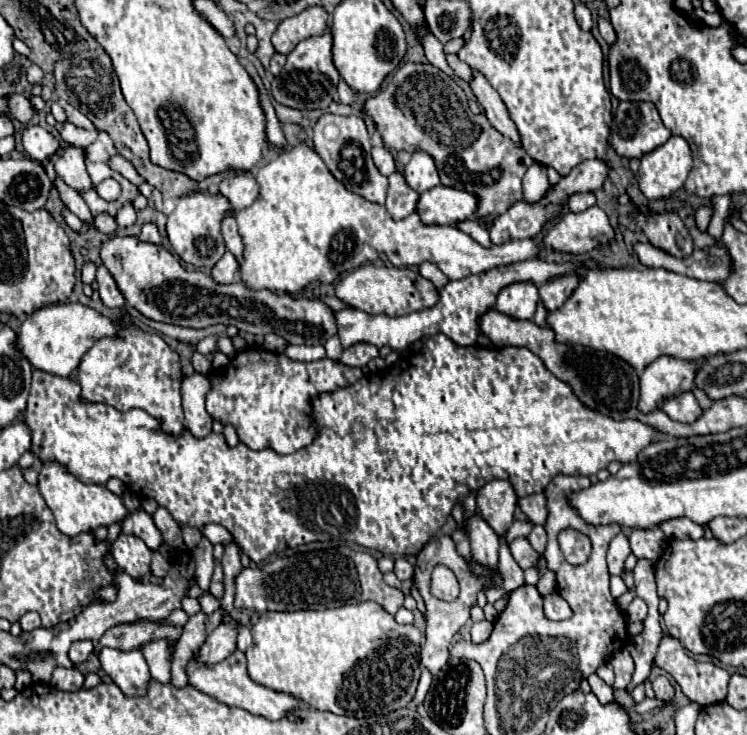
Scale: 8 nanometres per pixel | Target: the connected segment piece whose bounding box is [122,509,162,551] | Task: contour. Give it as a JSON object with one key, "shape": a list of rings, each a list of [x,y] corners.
{"shape":[[[142,509],[130,513],[130,515],[122,521],[122,533],[140,537],[152,551],[156,551],[156,549],[160,547],[160,543],[162,543],[162,535],[160,535],[160,531],[156,529],[152,517],[150,517],[146,511],[142,511]]]}

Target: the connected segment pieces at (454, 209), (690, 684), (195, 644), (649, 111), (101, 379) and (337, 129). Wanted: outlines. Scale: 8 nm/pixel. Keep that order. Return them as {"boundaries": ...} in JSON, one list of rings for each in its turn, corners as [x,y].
{"boundaries":[[[[432,187],[420,193],[416,213],[424,225],[458,225],[476,213],[476,197],[452,187]]],[[[664,635],[662,637],[660,647],[658,647],[658,655],[654,659],[654,665],[660,667],[660,669],[664,669],[666,673],[670,673],[676,679],[676,683],[682,687],[684,695],[690,701],[694,699],[694,703],[698,703],[700,707],[708,707],[708,705],[714,705],[714,703],[722,703],[726,699],[726,685],[728,685],[730,675],[724,669],[720,669],[720,667],[712,665],[712,663],[694,661],[692,657],[688,657],[684,653],[680,641],[672,639],[670,635]]],[[[220,607],[218,611],[206,615],[206,613],[196,613],[188,619],[184,625],[184,635],[176,641],[174,649],[174,661],[172,661],[172,685],[174,687],[186,687],[186,663],[188,659],[194,657],[194,653],[204,645],[206,637],[222,623],[226,609]]],[[[622,101],[612,123],[612,147],[618,155],[640,159],[670,139],[658,109],[646,101]]],[[[122,319],[114,321],[118,325],[116,337],[102,337],[98,339],[80,359],[80,365],[76,369],[76,381],[82,389],[80,399],[86,403],[106,403],[116,407],[118,411],[128,411],[128,409],[144,409],[148,415],[160,421],[160,429],[166,435],[180,435],[186,431],[184,425],[184,415],[182,415],[182,405],[180,405],[180,357],[174,353],[166,341],[160,335],[150,335],[142,331],[138,325],[128,323],[124,325]]],[[[322,115],[314,127],[314,149],[320,155],[320,159],[326,163],[328,171],[352,193],[358,193],[360,197],[384,203],[388,179],[380,175],[376,169],[372,155],[370,155],[370,137],[366,131],[366,125],[360,117],[340,117],[340,115]]]]}

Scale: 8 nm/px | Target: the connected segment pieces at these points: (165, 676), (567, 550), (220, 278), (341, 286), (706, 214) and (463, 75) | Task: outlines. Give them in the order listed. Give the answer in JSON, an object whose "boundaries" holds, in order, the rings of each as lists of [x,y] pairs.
{"boundaries":[[[[168,639],[164,643],[148,643],[148,647],[142,647],[142,653],[148,661],[150,673],[160,683],[170,683],[170,649]]],[[[564,529],[558,535],[558,543],[560,543],[562,555],[568,563],[580,565],[580,563],[588,561],[590,543],[588,543],[586,535],[580,535],[578,531],[572,531],[572,529]]],[[[226,251],[224,257],[212,267],[210,277],[214,279],[214,283],[226,285],[226,283],[234,283],[236,281],[236,271],[238,271],[238,259],[230,251]]],[[[362,265],[338,281],[336,297],[342,299],[344,303],[352,305],[354,309],[366,311],[370,315],[382,313],[388,317],[400,317],[400,315],[408,315],[412,311],[424,311],[428,307],[434,307],[440,299],[440,293],[432,285],[432,281],[424,279],[420,273],[414,273],[412,269],[398,269],[392,265],[390,267]]],[[[700,207],[700,209],[696,209],[696,227],[702,233],[706,233],[708,223],[710,223],[710,217],[712,217],[712,207]]],[[[448,55],[446,59],[448,59],[448,65],[454,69],[454,73],[456,73],[460,79],[464,79],[466,83],[470,83],[470,81],[472,81],[472,69],[470,69],[470,65],[468,65],[468,63],[460,61],[456,55]]]]}

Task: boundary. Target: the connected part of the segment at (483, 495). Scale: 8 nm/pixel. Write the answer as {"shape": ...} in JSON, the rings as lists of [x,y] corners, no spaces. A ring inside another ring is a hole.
{"shape":[[[494,479],[492,483],[486,483],[478,491],[476,511],[496,531],[496,535],[504,535],[512,525],[516,499],[518,497],[512,491],[510,483],[504,483],[502,479]]]}

